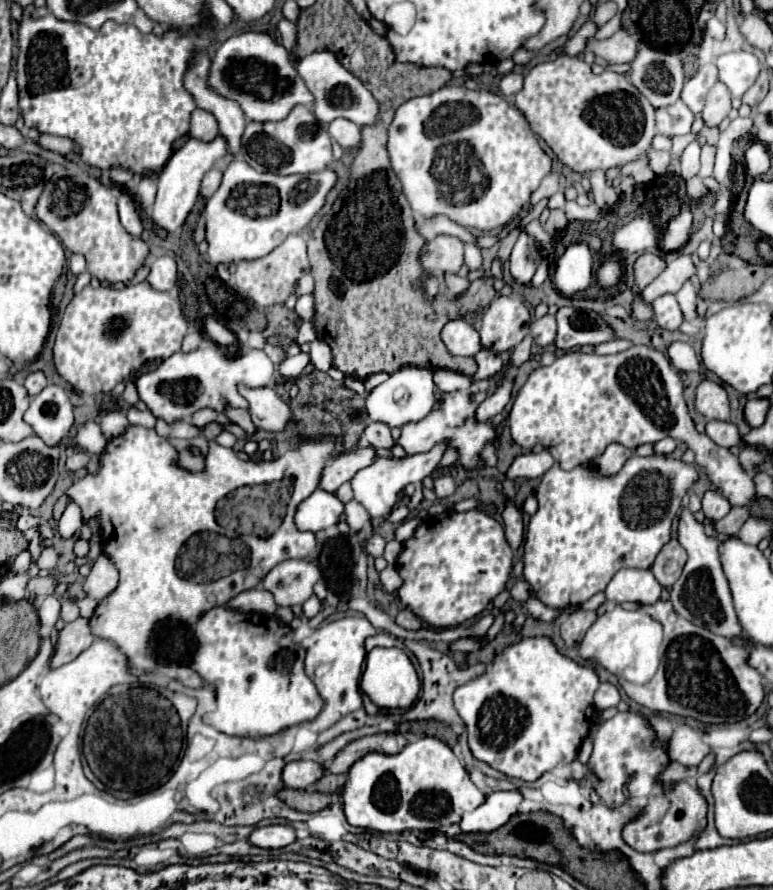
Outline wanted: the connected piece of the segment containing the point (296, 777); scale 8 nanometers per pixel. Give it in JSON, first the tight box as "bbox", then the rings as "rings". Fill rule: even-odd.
{"bbox":[282,760,324,790],"rings":[[[298,760],[298,762],[288,762],[282,774],[282,780],[288,788],[294,790],[306,790],[308,786],[316,784],[324,776],[324,766],[314,760]]]}

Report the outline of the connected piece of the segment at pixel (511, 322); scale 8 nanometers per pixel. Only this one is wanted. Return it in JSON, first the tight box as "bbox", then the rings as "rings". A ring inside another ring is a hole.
{"bbox":[482,296,530,352],"rings":[[[496,296],[482,312],[482,348],[492,352],[512,350],[524,340],[528,328],[530,312],[526,304],[514,296]]]}

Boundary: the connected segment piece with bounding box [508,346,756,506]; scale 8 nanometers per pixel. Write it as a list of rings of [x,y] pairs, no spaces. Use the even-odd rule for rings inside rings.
[[[632,346],[614,356],[568,352],[556,358],[550,366],[536,368],[516,394],[508,424],[512,440],[518,446],[532,450],[536,444],[540,444],[552,454],[558,464],[562,464],[562,468],[576,468],[578,464],[586,464],[588,460],[600,456],[604,448],[612,442],[634,450],[648,442],[654,444],[662,438],[674,438],[686,442],[696,454],[696,466],[706,472],[710,482],[720,490],[720,494],[730,502],[730,506],[750,506],[756,500],[754,478],[742,468],[738,456],[734,456],[728,448],[718,446],[706,434],[694,428],[694,422],[684,402],[684,386],[676,368],[670,364],[670,358],[666,354],[650,346]]]

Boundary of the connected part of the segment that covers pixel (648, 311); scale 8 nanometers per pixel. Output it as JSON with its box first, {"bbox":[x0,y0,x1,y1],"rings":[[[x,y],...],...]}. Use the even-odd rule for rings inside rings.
{"bbox":[632,298,654,322],"rings":[[[634,298],[632,302],[632,318],[638,320],[638,322],[646,322],[646,320],[652,320],[654,312],[652,312],[652,306],[646,304],[642,298]]]}

